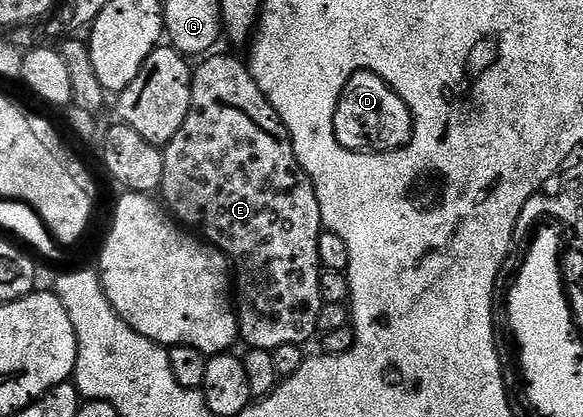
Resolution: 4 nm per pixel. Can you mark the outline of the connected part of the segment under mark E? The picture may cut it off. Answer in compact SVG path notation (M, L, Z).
M217 54L206 57L205 62L193 71L193 83L191 84L191 108L187 112L187 120L183 120L183 128L175 132L175 140L171 140L163 148L163 180L161 181L160 197L165 197L164 205L168 213L182 227L196 232L210 246L225 253L232 269L235 271L235 309L237 312L237 328L239 338L246 347L254 350L274 350L283 348L283 344L304 347L305 341L312 334L318 333L319 312L322 308L321 293L319 292L319 280L321 279L321 261L319 260L319 236L323 232L321 213L319 212L319 200L315 196L313 182L307 176L307 172L299 164L295 156L295 148L291 144L291 136L283 124L283 120L271 108L267 96L255 84L248 65L229 54Z

